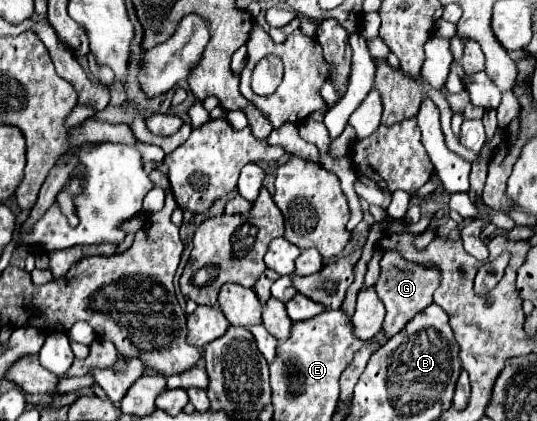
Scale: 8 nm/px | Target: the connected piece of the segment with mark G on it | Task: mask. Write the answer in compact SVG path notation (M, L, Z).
M385 252L379 266L381 266L381 274L379 274L379 280L375 282L375 292L387 312L381 332L389 340L405 328L405 324L411 320L411 316L415 316L417 312L421 312L423 308L427 308L433 302L433 292L439 286L439 272L435 272L435 270L431 272L423 266L413 266L395 252Z

